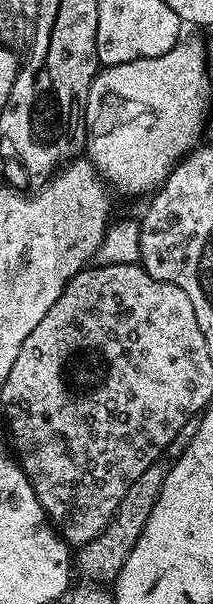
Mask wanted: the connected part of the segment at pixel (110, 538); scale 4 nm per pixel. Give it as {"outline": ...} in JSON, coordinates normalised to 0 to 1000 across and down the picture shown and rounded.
{"outline":[[[746,763],[737,767],[718,767],[714,770],[695,770],[695,776],[676,783],[657,783],[657,790],[638,790],[638,796],[620,796],[620,803],[601,803],[601,816],[582,816],[582,823],[563,829],[563,836],[545,843],[545,849],[531,856],[516,858],[516,868],[498,871],[498,874],[474,879],[469,884],[455,886],[432,896],[413,896],[408,899],[380,901],[362,907],[357,912],[357,945],[385,950],[380,957],[404,962],[437,962],[455,967],[484,967],[502,959],[502,962],[531,960],[563,949],[563,942],[582,935],[582,929],[601,929],[601,916],[620,916],[620,909],[638,902],[638,896],[657,896],[657,882],[676,882],[676,869],[695,866],[695,849],[714,849],[714,836],[732,836],[732,823],[751,823],[751,810],[770,803],[770,790],[779,788],[789,773],[775,765]]]}

